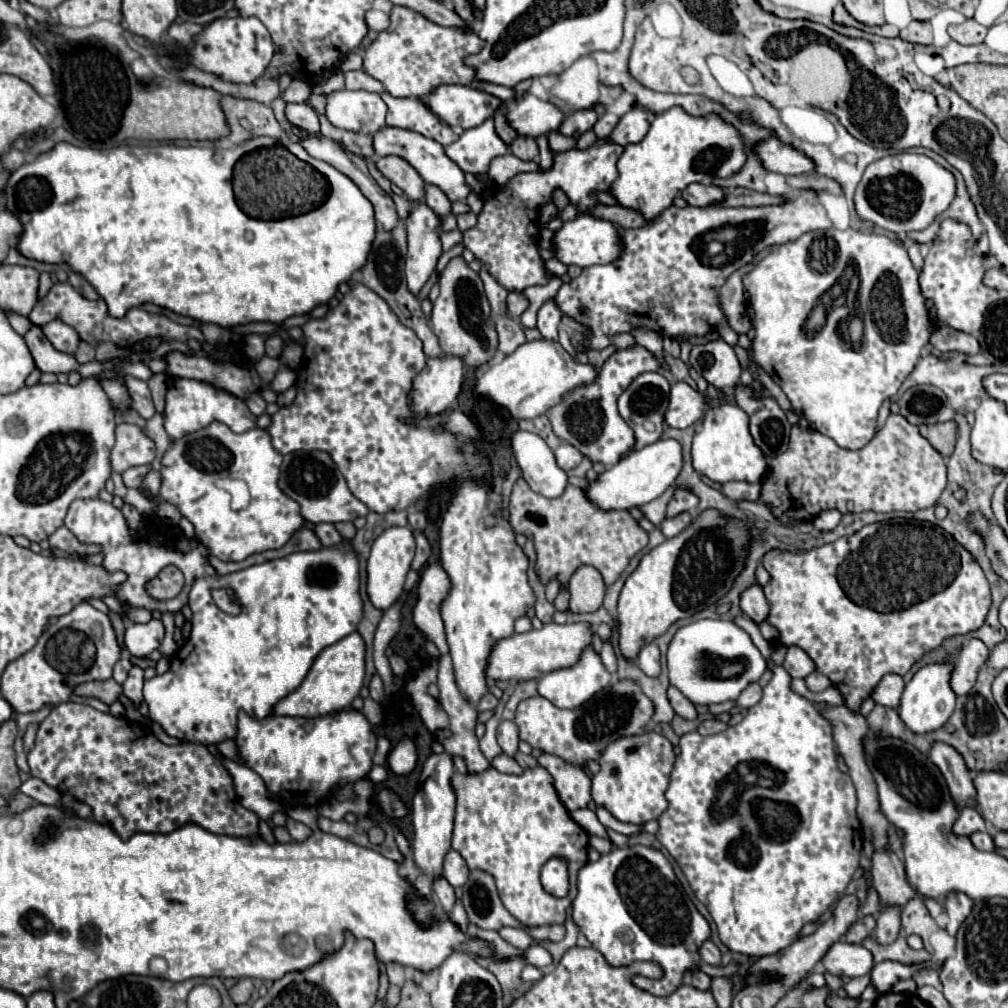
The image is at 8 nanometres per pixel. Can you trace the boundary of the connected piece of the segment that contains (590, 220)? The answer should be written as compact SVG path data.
M579 215L573 221L565 221L559 231L555 231L553 239L553 253L555 257L565 265L579 265L579 267L591 267L591 265L605 265L613 259L617 259L621 247L619 247L619 233L617 227L609 221L595 219L591 215Z

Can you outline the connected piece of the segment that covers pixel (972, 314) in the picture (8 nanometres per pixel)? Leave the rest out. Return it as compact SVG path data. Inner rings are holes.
M943 221L937 241L929 247L925 255L925 267L919 275L921 293L933 301L931 319L935 325L949 325L965 333L977 333L983 327L983 313L989 303L997 301L1001 295L981 283L985 267L981 263L983 255L975 249L975 241L967 225L957 221Z

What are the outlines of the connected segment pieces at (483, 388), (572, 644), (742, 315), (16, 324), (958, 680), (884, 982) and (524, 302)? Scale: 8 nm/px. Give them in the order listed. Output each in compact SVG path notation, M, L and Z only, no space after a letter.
M541 339L521 345L515 353L497 359L485 371L477 373L473 393L477 397L493 401L495 405L505 407L515 421L523 421L547 415L551 407L561 403L565 393L577 387L585 387L593 381L595 381L593 365L573 363L569 353L563 351L559 343Z
M547 623L543 629L531 629L527 633L515 633L509 639L501 639L489 657L487 677L489 679L505 679L505 681L527 681L537 679L545 673L573 667L581 653L589 647L593 639L593 629L589 623Z
M749 267L739 269L721 287L721 307L723 307L723 313L729 317L729 325L737 333L747 333L749 327L751 327L751 321L749 321L747 311L745 311L745 295L743 295L743 283L741 283L741 277L747 271L749 271Z
M9 313L9 323L21 337L25 337L25 333L33 327L33 323L27 317L17 317L17 313Z
M971 639L969 643L963 645L961 653L953 663L953 671L949 679L949 685L955 695L965 695L973 689L977 681L977 673L987 663L987 657L989 657L989 649L979 639Z
M883 961L883 963L877 963L873 969L871 969L871 987L877 991L877 993L889 993L891 987L901 981L901 979L909 979L913 977L915 971L919 971L921 967L929 967L931 963L923 963L923 965L901 965L901 963L895 963L895 961Z
M509 291L505 303L507 303L507 315L513 319L521 317L529 309L529 299L519 291Z

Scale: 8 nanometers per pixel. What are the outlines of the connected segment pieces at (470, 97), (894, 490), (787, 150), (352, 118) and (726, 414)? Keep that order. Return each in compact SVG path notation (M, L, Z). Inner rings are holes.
M441 85L427 97L427 105L447 125L473 129L495 117L503 101L469 85Z
M889 415L885 427L857 451L841 449L837 443L817 431L803 431L797 425L791 429L789 449L771 461L771 469L763 481L759 503L765 503L777 519L783 523L811 521L825 509L837 509L839 513L863 513L863 511L919 511L933 507L947 485L945 459L919 435L915 425L909 425L901 415Z
M767 137L753 147L755 155L761 159L761 165L767 171L781 175L803 175L813 169L813 163L797 149L783 145L777 137Z
M347 89L327 95L327 119L337 129L375 135L385 127L387 107L377 93L349 93Z
M709 405L703 417L701 429L693 437L691 447L693 469L715 483L727 481L761 481L767 473L767 463L761 457L757 445L753 445L753 437L749 433L749 419L743 409L717 409L717 405Z

